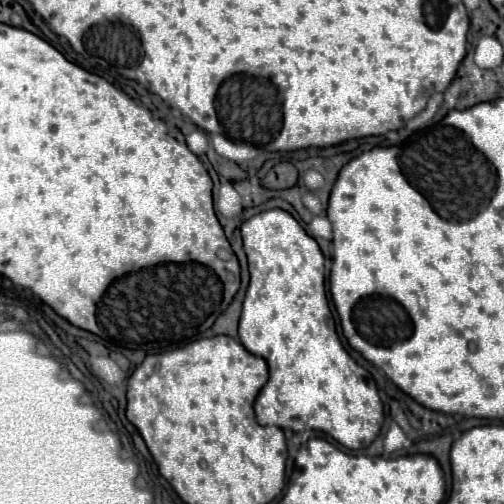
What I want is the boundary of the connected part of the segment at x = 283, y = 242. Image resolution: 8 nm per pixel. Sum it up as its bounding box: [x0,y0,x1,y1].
[238,208,384,450]

